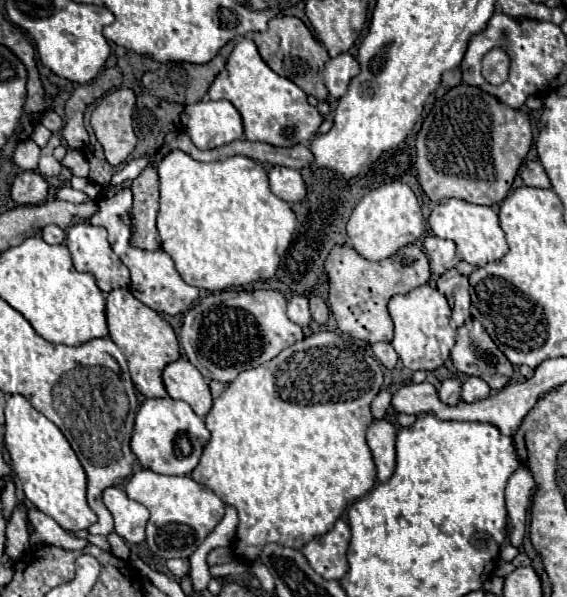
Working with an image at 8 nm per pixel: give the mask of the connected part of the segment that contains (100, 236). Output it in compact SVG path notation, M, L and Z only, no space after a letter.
M89 222L85 224L75 224L67 230L67 240L65 240L69 252L71 252L71 258L73 258L73 264L79 272L89 272L95 276L97 280L97 286L101 288L101 292L111 292L113 288L123 288L123 286L129 286L129 270L127 266L119 260L119 256L111 250L109 246L109 240L107 240L107 230L101 228L101 226L91 226Z

